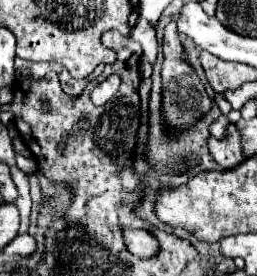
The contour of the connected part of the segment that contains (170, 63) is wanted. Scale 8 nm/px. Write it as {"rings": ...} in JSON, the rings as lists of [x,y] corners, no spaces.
{"rings":[[[169,21],[165,27],[165,39],[163,39],[163,57],[165,59],[163,59],[161,77],[163,77],[163,113],[171,127],[189,127],[195,121],[199,121],[199,117],[213,107],[213,101],[205,93],[201,79],[195,75],[193,67],[181,59],[181,55],[183,55],[183,47],[177,37],[177,23]]]}

